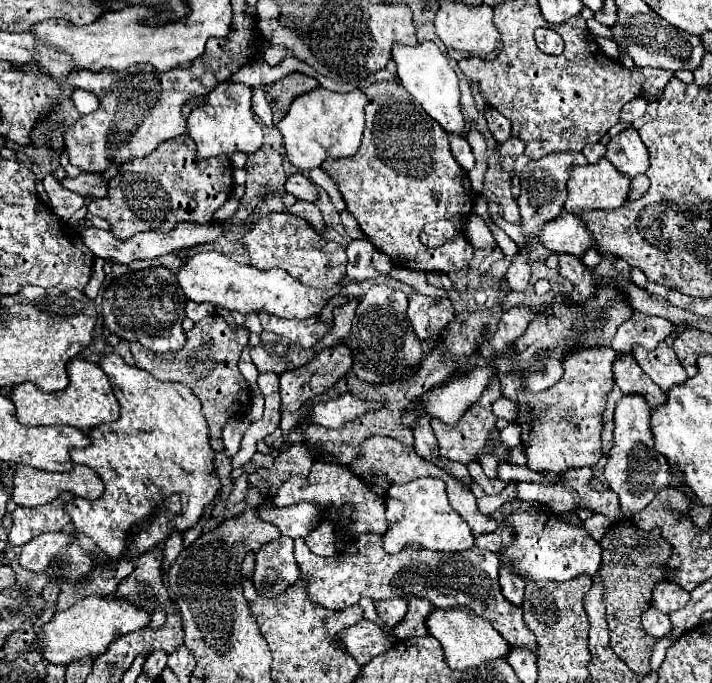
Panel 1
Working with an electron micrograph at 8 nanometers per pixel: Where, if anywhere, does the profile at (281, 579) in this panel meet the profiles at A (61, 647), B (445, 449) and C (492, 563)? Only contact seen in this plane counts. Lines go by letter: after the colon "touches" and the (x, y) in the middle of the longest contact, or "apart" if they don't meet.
A: apart
B: apart
C: touches (296, 560)

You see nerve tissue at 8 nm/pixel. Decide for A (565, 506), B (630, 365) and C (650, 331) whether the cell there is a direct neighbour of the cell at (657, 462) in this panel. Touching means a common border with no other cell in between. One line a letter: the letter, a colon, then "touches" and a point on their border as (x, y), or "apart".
A: touches (619, 500)
B: touches (641, 397)
C: apart

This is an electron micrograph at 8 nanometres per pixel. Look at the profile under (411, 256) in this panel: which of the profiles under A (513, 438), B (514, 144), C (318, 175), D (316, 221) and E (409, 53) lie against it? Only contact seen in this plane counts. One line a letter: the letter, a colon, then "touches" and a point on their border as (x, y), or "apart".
A: apart
B: apart
C: touches (335, 185)
D: apart
E: touches (422, 107)

